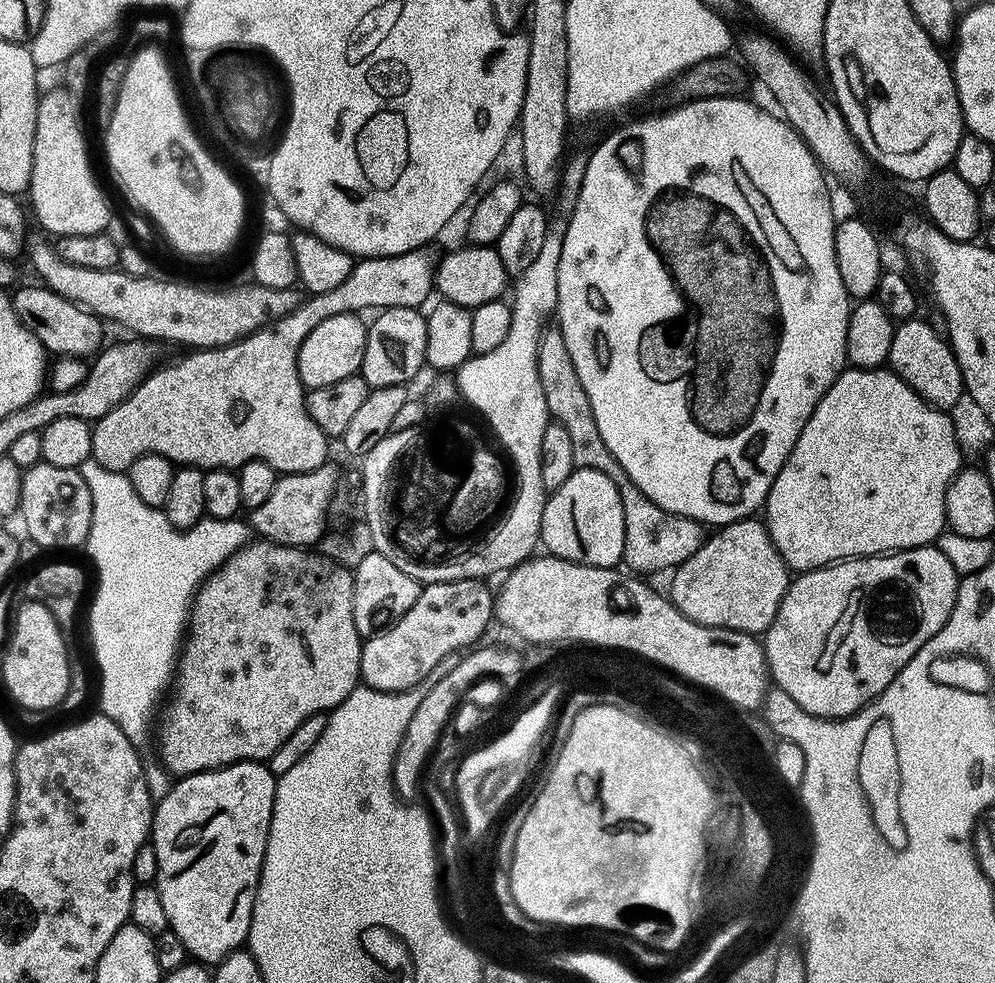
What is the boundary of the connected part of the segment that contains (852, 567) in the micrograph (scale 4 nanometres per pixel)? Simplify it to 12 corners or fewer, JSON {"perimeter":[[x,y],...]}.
{"perimeter":[[938,546],[799,573],[762,636],[826,720],[880,696],[954,610]]}

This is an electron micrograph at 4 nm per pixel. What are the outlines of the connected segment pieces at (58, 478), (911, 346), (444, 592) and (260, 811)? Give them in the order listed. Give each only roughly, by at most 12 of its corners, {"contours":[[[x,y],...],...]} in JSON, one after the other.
{"contours":[[[38,463],[19,519],[40,548],[87,545],[94,502],[79,468]],[[893,327],[887,367],[930,406],[966,396],[945,333]],[[484,580],[423,585],[361,643],[360,679],[419,688],[438,662],[483,641]],[[179,777],[155,801],[168,927],[215,966],[247,941],[277,777]]]}

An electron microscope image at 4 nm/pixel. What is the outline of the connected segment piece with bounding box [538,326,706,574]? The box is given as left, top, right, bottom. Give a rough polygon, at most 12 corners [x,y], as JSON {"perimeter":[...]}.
{"perimeter":[[541,331],[538,382],[577,468],[606,474],[624,515],[623,563],[667,573],[703,546],[699,520],[638,490],[598,422],[566,338]]}

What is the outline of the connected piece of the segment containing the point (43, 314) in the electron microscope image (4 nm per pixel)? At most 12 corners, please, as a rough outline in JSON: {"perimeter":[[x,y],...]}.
{"perimeter":[[39,283],[11,293],[49,353],[88,358],[105,343],[99,316]]}

